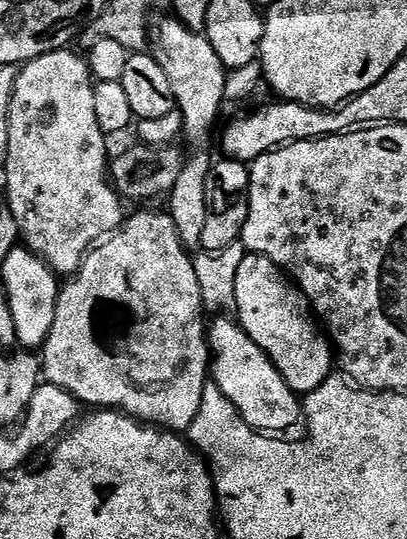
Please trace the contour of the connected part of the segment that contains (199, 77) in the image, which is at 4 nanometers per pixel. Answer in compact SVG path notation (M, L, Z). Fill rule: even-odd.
M168 17L159 25L155 24L149 31L149 49L173 88L176 108L183 117L183 137L186 146L192 143L203 147L204 151L212 152L211 133L215 119L219 115L221 105L224 106L225 81L227 70L215 53L212 45L204 34L189 30L174 17Z

